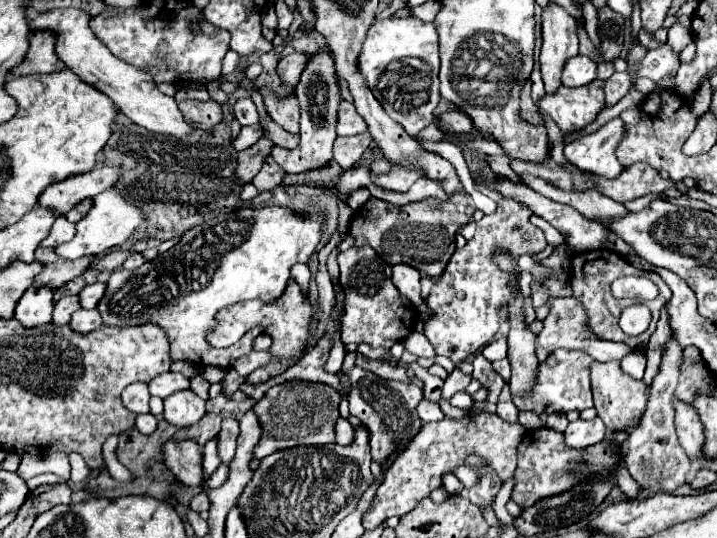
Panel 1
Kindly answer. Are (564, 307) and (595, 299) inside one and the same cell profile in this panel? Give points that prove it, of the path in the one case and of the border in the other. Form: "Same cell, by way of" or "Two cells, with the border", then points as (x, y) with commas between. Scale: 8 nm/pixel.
Two cells, with the border (574, 296), (584, 308), (584, 315), (587, 315), (587, 326), (590, 327), (590, 331), (602, 339)

